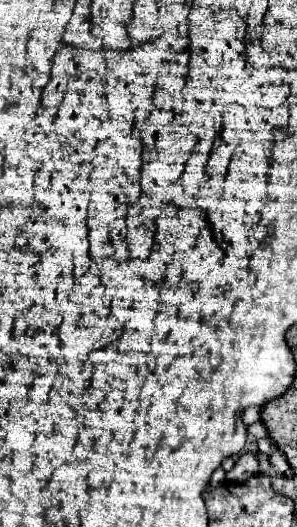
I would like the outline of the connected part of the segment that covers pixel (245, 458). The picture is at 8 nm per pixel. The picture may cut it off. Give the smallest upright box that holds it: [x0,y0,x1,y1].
[226,453,258,483]

